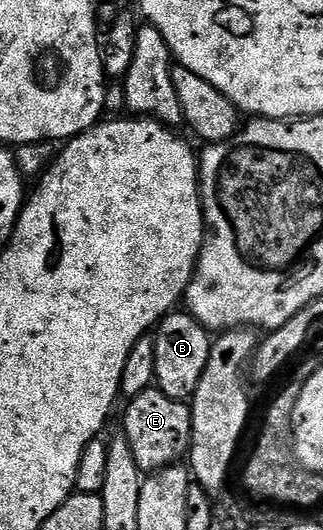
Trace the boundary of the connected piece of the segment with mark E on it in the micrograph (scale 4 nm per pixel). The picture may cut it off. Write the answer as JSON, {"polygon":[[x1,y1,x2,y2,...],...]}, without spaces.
{"polygon":[[158,387,146,388,141,394,130,397,127,413,123,416,122,435,127,437,129,450,133,450,133,458,137,462,139,471,144,474,157,472,161,468,168,468,188,455,191,446,191,409,182,400,174,400,159,391]]}

